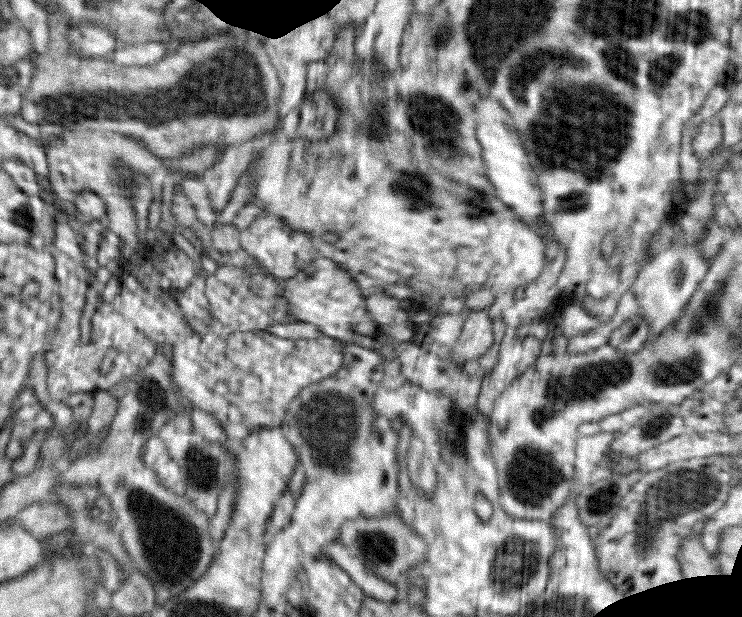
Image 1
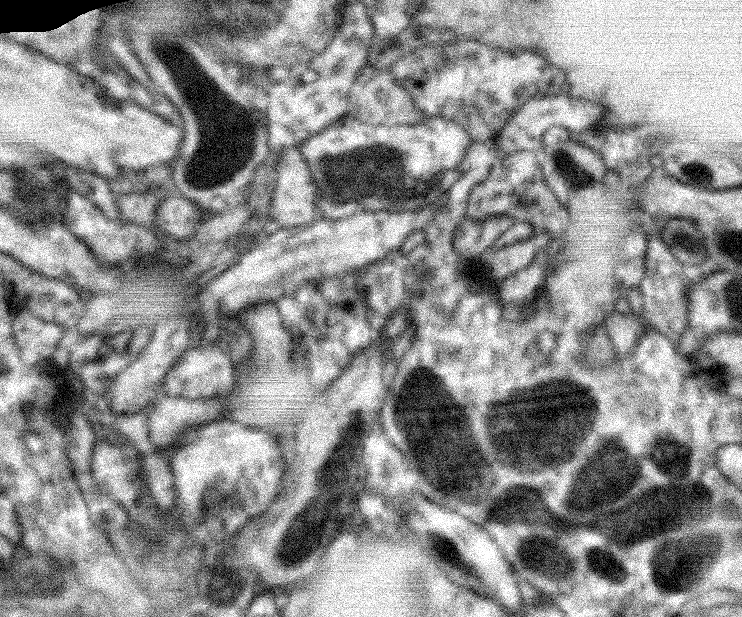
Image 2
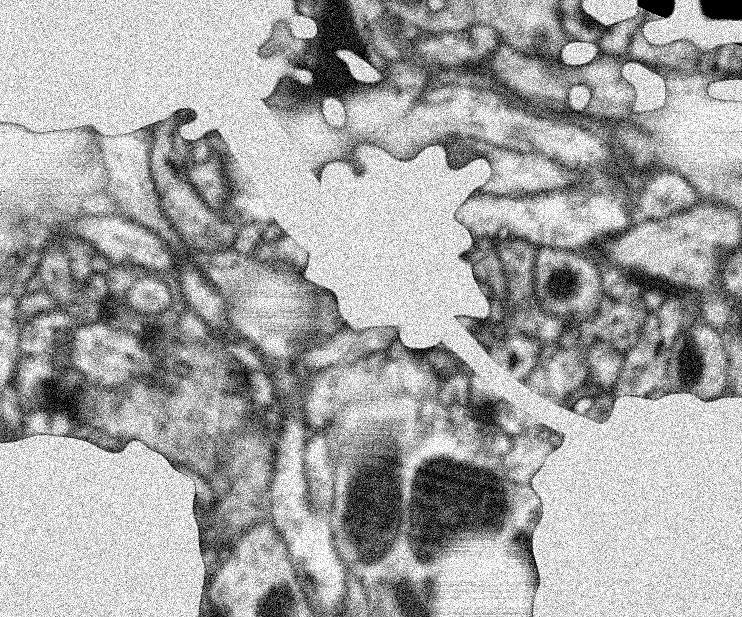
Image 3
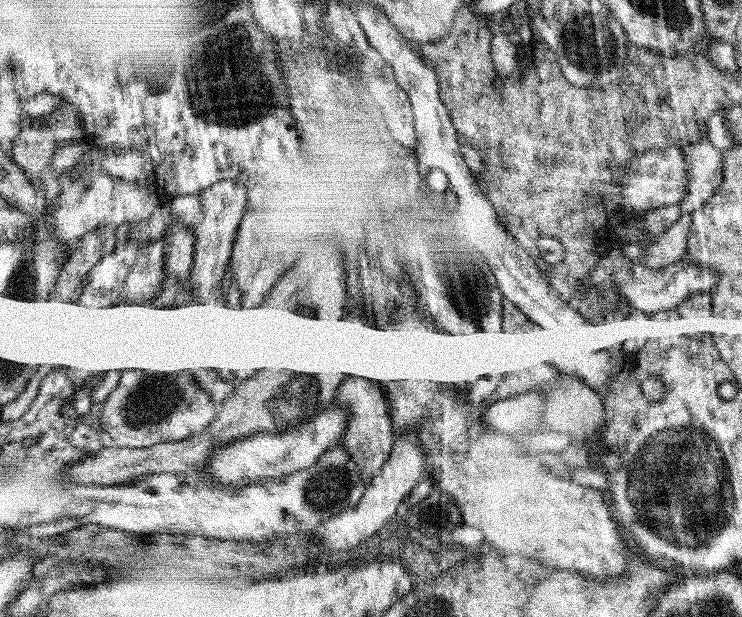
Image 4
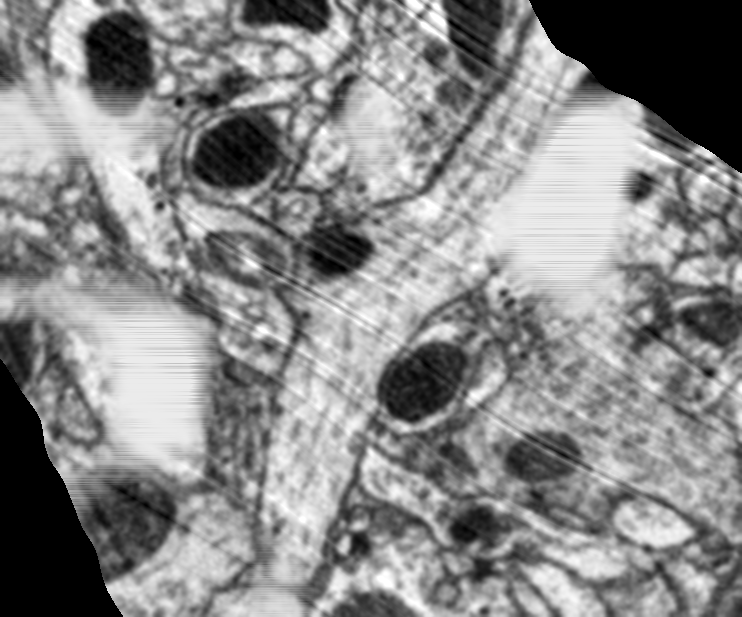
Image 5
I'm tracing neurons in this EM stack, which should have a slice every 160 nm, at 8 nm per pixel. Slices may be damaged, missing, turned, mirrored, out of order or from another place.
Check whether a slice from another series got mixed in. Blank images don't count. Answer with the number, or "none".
none

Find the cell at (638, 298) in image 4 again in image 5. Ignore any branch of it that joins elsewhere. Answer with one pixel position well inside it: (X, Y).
(581, 607)

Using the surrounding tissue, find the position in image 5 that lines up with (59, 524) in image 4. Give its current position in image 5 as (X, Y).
(81, 162)

